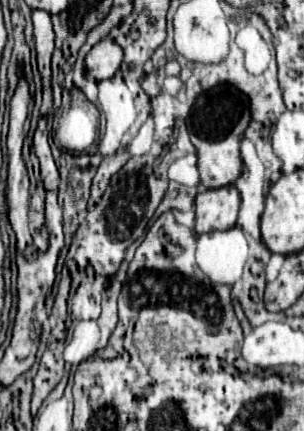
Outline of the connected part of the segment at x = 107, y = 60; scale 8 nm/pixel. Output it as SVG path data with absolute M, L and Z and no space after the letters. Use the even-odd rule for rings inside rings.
M102 39L92 47L92 51L86 55L86 69L92 73L96 81L104 81L114 77L114 73L120 69L122 63L122 49L110 41Z

